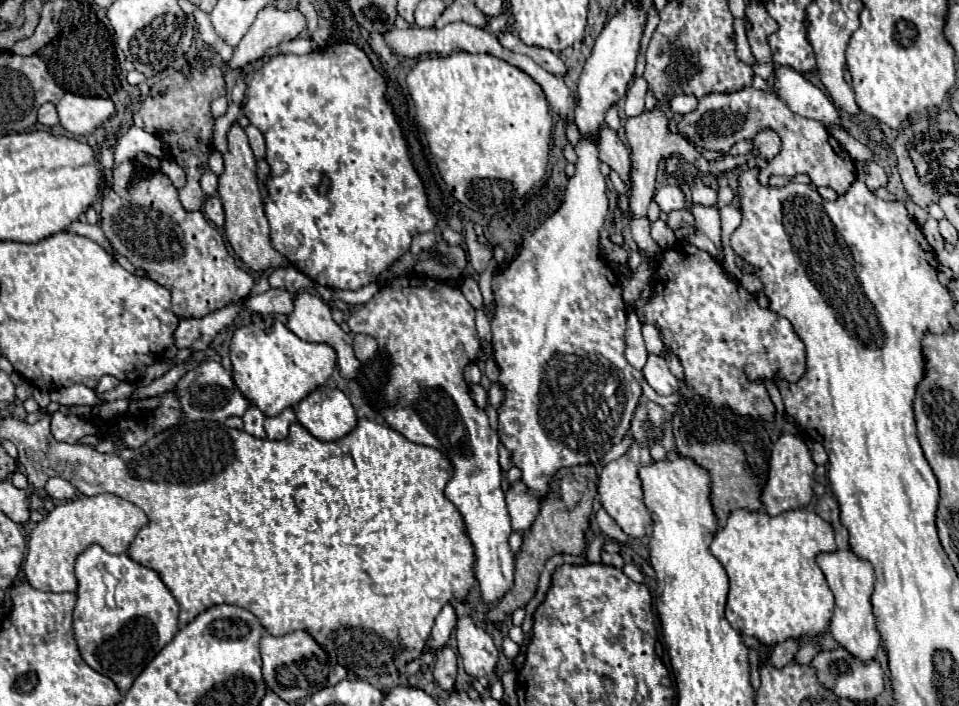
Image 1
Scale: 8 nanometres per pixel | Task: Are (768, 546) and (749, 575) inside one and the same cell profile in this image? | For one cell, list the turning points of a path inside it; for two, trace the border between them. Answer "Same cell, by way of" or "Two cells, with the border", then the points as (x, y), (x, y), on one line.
Same cell, by way of (757, 559)

